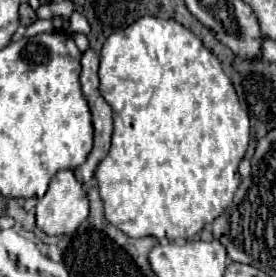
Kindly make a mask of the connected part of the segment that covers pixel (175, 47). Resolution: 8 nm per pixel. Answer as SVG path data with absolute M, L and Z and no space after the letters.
M142 16L134 24L130 24L128 28L118 30L106 38L102 52L100 52L100 94L110 104L110 108L114 112L112 148L96 168L96 180L98 180L98 188L100 188L100 198L104 202L106 220L110 224L118 226L130 238L154 236L158 240L162 240L162 238L192 240L204 228L204 224L216 220L230 206L234 192L238 190L238 184L240 184L238 164L244 158L250 142L248 110L238 102L236 90L234 90L232 82L228 80L228 76L224 74L220 60L208 48L204 48L202 40L196 34L192 34L188 28L184 28L180 22L164 20L164 18L156 18L156 16Z

